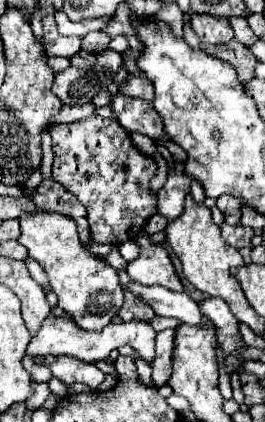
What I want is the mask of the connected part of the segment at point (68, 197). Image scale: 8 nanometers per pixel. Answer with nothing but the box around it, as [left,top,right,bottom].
[30,178,90,250]

